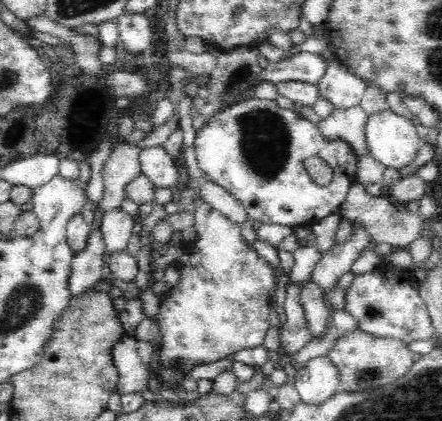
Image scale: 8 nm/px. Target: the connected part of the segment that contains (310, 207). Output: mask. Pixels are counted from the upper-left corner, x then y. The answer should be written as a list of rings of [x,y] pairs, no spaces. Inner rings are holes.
[[[246,98],[212,116],[195,136],[195,156],[202,171],[213,182],[225,187],[246,209],[249,220],[295,226],[312,225],[331,214],[339,214],[349,187],[356,181],[357,155],[342,139],[328,140],[312,121],[294,110],[283,109],[276,100]],[[321,157],[333,169],[333,178],[326,186],[316,184],[304,165],[305,159]]]

